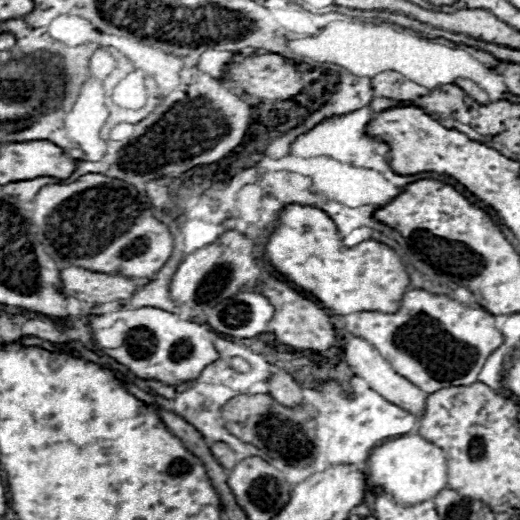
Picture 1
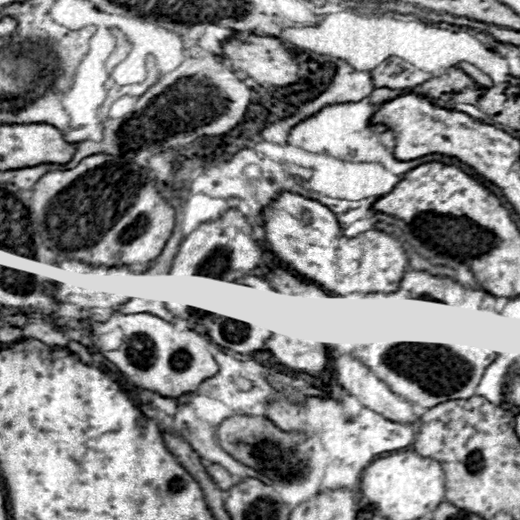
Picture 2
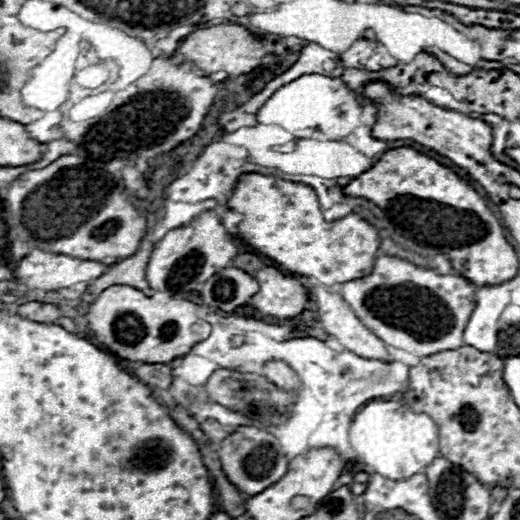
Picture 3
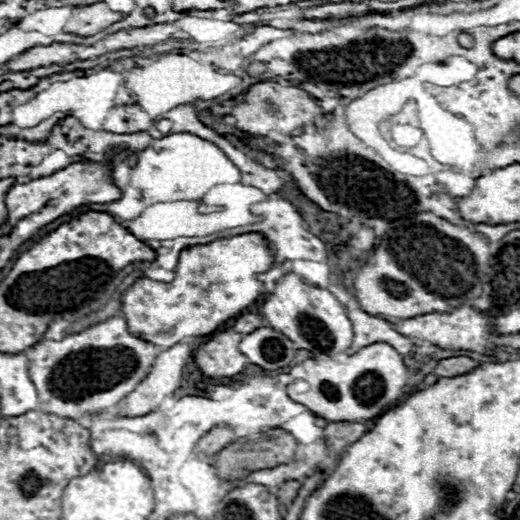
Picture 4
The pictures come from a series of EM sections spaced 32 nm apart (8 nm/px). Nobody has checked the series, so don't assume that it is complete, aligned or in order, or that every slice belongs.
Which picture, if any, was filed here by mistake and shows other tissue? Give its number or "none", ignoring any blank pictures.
none

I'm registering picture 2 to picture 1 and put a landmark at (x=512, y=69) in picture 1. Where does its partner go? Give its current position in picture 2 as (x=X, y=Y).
(x=515, y=51)

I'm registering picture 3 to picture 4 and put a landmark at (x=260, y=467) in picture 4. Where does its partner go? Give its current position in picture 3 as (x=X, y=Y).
(x=240, y=408)

